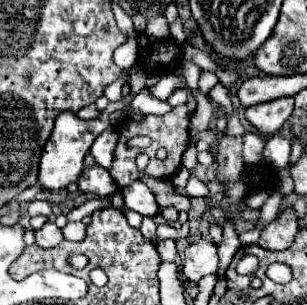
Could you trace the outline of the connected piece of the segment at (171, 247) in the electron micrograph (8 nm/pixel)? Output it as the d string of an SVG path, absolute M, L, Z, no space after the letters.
M157 241L157 251L163 261L175 261L177 259L177 245L175 241Z

